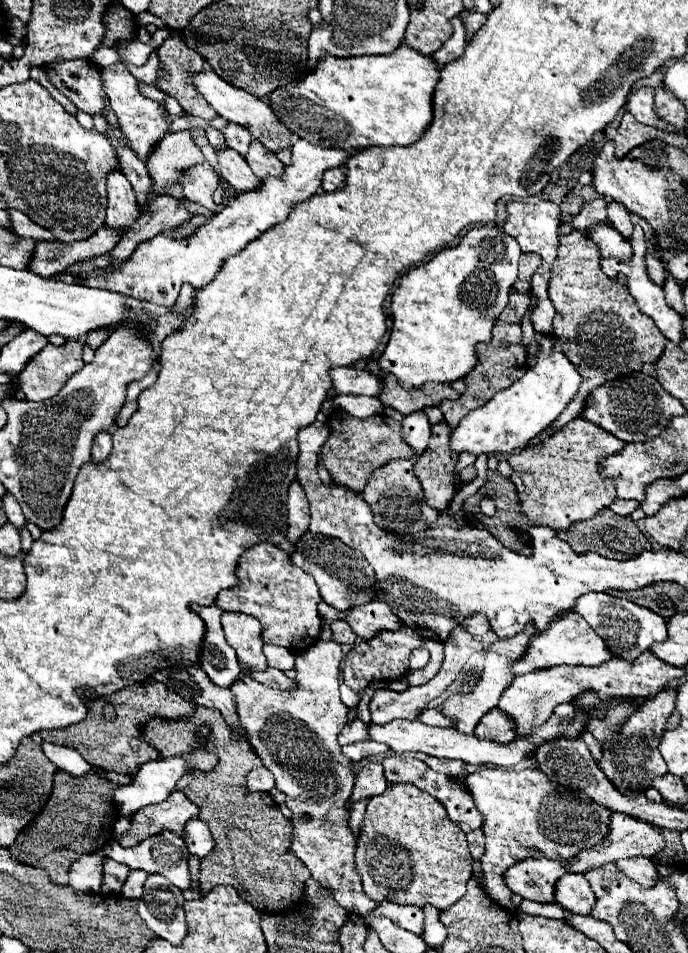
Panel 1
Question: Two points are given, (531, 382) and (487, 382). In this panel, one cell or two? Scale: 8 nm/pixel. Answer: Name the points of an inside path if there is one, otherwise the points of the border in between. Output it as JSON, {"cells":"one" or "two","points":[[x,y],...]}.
{"cells":"two","points":[[452,429],[459,425],[463,416],[477,408],[481,408],[497,392],[509,388],[511,384],[522,378],[524,373],[527,372],[528,367]]}

